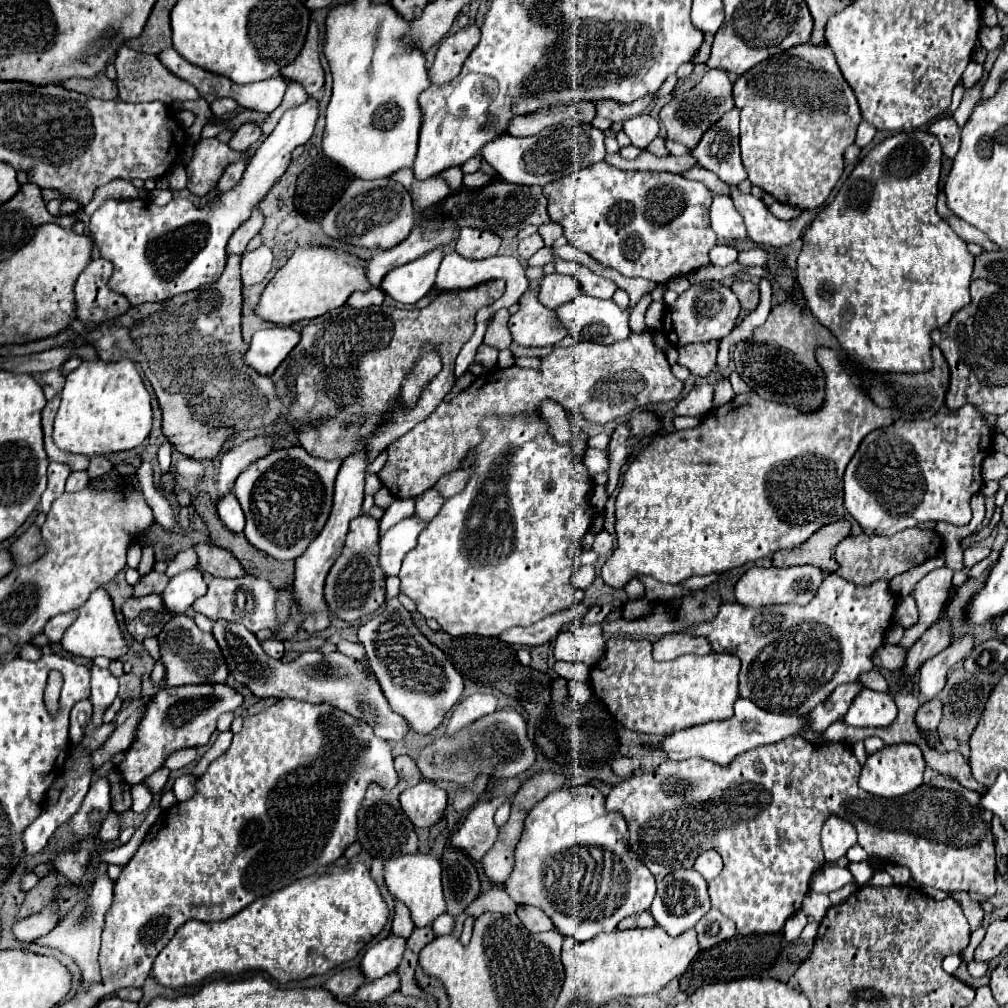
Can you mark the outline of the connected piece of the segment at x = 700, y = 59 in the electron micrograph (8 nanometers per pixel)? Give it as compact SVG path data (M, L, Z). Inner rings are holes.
M704 35L704 43L702 43L702 47L698 49L698 53L694 55L694 59L692 59L692 63L706 63L708 61L708 57L710 57L710 47L712 47L712 35Z

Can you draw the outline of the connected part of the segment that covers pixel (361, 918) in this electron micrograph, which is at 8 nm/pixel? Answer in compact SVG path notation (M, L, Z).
M362 861L348 863L346 867L330 867L322 875L314 873L280 891L256 899L252 905L232 915L230 919L218 923L202 923L196 919L186 921L156 957L156 981L160 985L178 989L202 983L204 979L210 979L218 973L232 975L248 969L266 971L280 983L300 981L312 975L322 975L346 961L352 961L358 951L362 951L366 943L370 943L382 931L386 921L388 907Z

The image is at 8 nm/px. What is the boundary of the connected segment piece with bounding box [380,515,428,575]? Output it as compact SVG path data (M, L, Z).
M412 515L396 523L392 529L388 529L388 533L380 535L380 567L386 575L398 575L402 559L410 549L416 547L418 535L424 531L424 525L428 523Z

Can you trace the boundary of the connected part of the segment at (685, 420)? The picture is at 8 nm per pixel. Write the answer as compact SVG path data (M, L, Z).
M676 417L674 427L676 429L694 429L702 423L702 417Z

